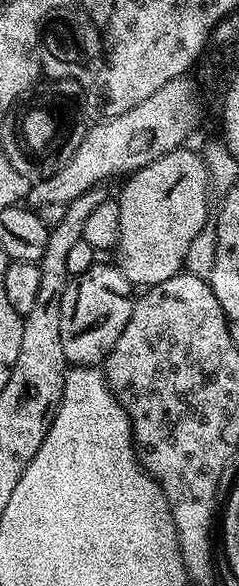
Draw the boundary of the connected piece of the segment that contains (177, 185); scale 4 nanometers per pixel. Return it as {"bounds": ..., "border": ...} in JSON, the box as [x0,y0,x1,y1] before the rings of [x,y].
{"bounds":[114,147,209,287],"border":[[[180,147],[174,149],[171,153],[161,155],[153,163],[149,163],[145,167],[141,167],[136,173],[130,174],[122,182],[123,190],[117,194],[117,200],[119,203],[119,210],[121,211],[121,235],[119,236],[119,244],[114,250],[114,260],[117,262],[119,270],[125,275],[125,279],[131,281],[132,286],[135,287],[150,287],[153,285],[160,285],[165,283],[165,279],[169,279],[173,275],[177,275],[183,269],[183,260],[185,255],[189,255],[189,246],[193,243],[193,239],[197,237],[206,228],[209,223],[209,217],[207,221],[207,193],[209,194],[209,178],[207,176],[207,168],[203,162],[202,156],[198,152],[195,153],[188,147]]]}

